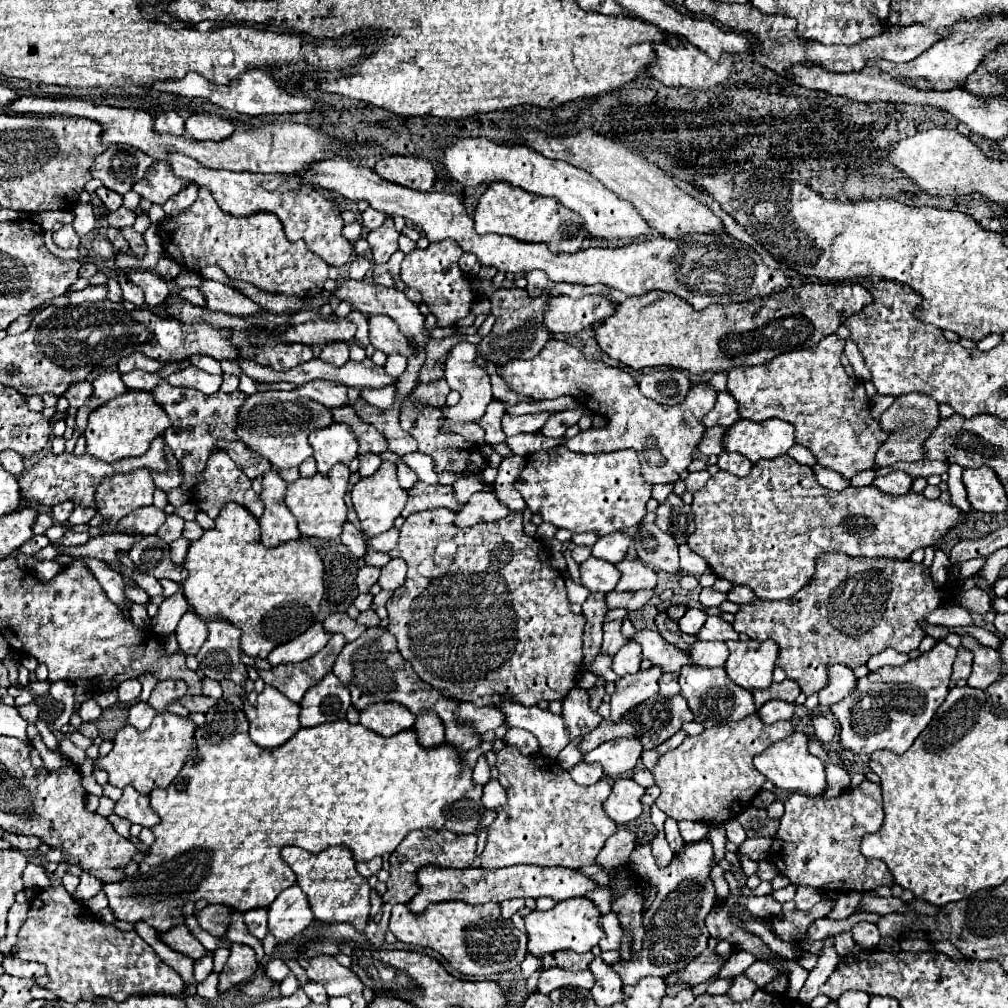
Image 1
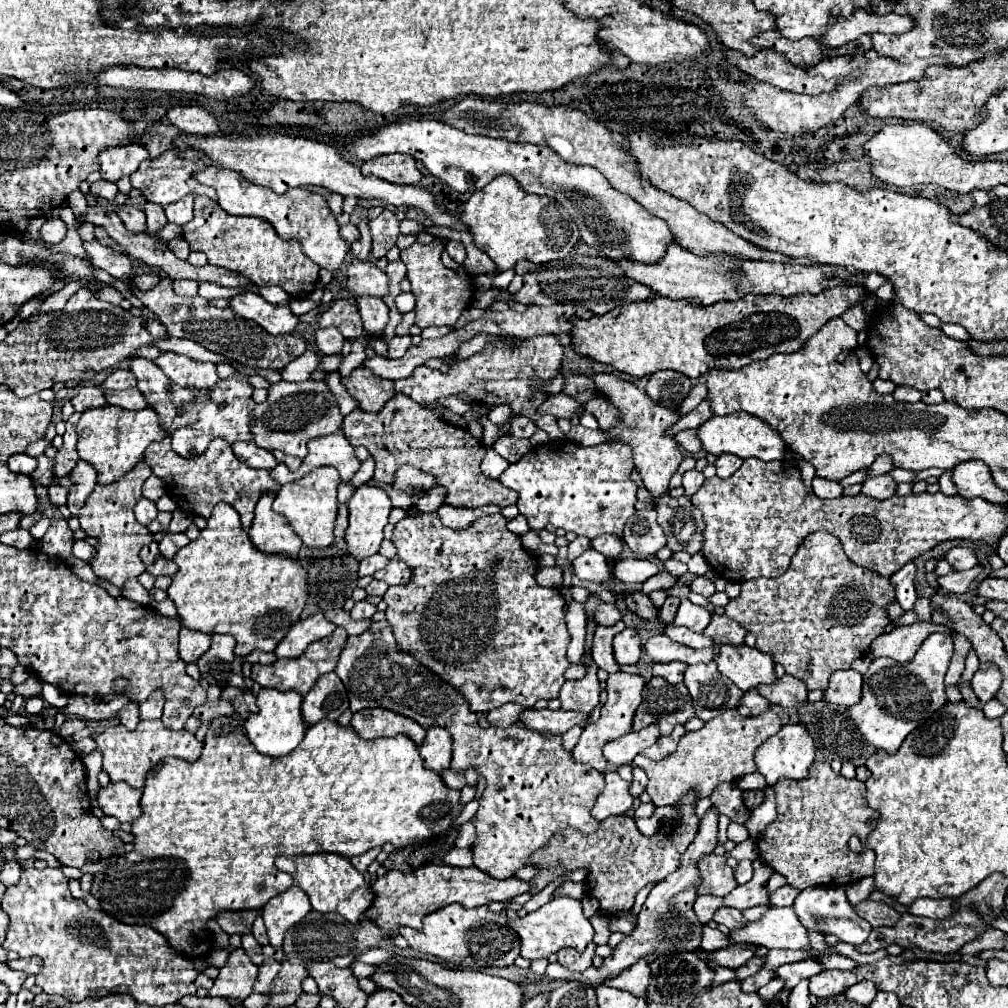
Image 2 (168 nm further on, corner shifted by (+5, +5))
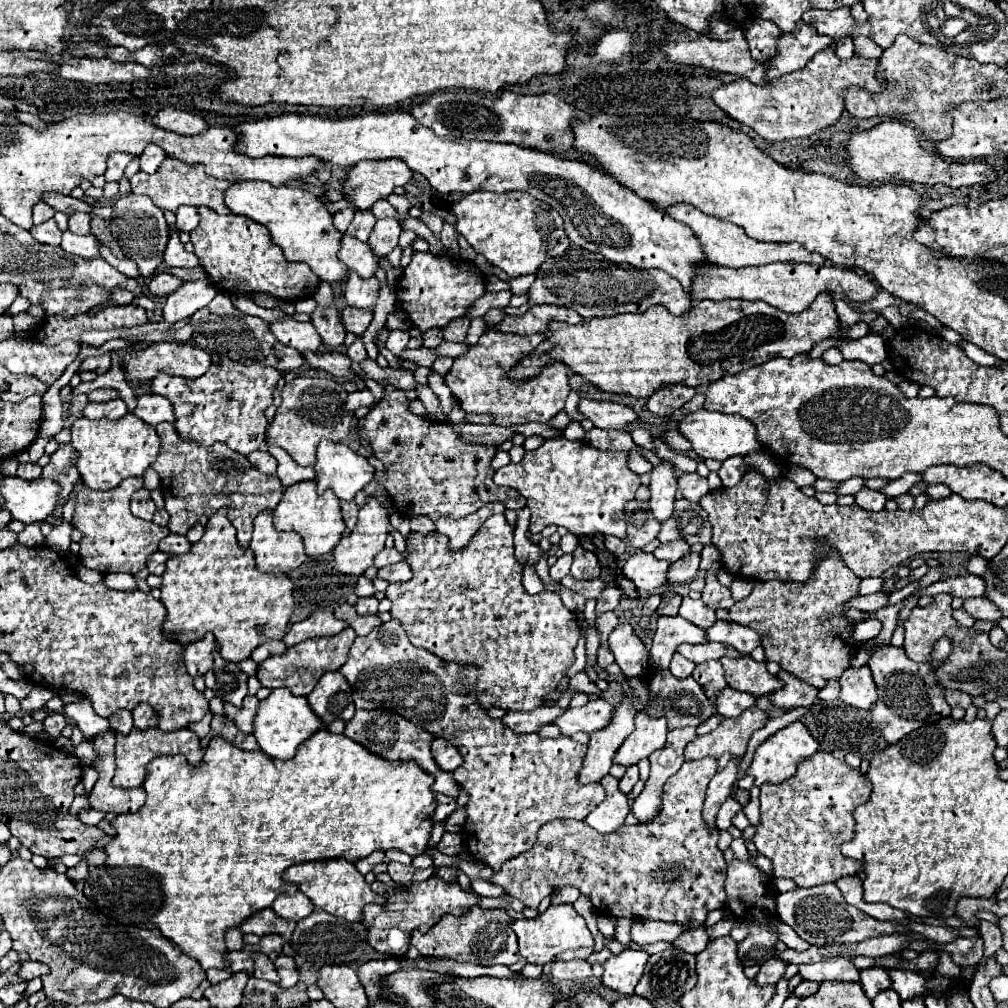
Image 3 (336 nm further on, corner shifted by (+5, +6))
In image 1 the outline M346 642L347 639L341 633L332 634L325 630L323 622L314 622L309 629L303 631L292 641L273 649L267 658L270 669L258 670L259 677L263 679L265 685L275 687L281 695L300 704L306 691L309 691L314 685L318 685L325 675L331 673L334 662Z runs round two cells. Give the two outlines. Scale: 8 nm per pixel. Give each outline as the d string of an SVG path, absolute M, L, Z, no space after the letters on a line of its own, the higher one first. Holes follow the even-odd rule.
M314 622L309 629L301 635L276 647L268 655L267 662L270 666L280 664L300 663L310 659L328 644L333 634L325 630L323 622Z
M341 633L333 634L328 644L310 659L297 664L280 664L270 666L267 670L260 669L259 677L265 685L275 687L281 695L300 704L306 691L318 685L325 675L331 673L334 662L346 642L347 639Z

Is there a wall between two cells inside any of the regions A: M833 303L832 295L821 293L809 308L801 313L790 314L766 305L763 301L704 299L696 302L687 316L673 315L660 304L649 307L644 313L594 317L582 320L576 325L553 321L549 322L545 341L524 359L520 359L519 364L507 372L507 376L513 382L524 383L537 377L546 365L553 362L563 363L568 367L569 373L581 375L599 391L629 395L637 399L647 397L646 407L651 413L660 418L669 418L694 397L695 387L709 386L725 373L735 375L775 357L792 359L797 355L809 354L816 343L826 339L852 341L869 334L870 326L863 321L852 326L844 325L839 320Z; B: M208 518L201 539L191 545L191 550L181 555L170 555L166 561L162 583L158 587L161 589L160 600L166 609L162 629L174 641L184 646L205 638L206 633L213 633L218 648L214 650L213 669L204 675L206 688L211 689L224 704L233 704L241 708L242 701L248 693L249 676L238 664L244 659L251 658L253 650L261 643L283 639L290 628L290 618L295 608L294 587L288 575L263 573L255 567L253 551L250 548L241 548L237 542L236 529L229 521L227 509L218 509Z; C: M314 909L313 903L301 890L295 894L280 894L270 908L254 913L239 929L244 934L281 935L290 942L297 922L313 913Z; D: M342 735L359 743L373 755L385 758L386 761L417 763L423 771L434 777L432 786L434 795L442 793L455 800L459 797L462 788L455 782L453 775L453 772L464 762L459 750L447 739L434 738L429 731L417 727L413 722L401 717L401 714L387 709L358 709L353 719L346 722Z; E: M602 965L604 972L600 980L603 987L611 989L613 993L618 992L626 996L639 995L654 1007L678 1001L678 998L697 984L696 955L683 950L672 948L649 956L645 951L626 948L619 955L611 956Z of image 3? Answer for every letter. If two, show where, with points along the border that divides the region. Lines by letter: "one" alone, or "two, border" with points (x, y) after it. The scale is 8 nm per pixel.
A: two, border (694, 387), (679, 383), (666, 384), (647, 397)
B: two, border (218, 648), (218, 652), (226, 660), (237, 664)
C: two, border (269, 908), (282, 918), (296, 922)
D: two, border (434, 738), (431, 744), (433, 759), (440, 768), (452, 772)
E: two, border (649, 956), (642, 975), (633, 990), (634, 993)

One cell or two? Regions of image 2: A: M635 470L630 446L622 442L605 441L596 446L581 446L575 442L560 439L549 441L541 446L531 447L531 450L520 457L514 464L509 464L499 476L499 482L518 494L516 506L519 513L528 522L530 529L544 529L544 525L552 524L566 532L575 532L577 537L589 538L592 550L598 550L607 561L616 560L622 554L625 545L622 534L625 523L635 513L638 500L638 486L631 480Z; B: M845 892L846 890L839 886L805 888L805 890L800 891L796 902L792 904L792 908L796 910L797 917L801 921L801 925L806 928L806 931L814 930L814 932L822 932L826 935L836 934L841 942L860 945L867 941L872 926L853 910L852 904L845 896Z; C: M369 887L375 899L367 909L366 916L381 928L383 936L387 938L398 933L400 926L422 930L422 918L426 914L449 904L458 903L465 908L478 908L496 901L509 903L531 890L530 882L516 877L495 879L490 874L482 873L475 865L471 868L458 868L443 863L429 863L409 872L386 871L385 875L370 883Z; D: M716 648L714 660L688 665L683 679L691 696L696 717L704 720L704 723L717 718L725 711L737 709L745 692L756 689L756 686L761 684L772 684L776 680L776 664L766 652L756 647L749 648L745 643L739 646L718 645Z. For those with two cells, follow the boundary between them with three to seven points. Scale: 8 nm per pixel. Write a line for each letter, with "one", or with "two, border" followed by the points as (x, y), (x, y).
A: two, border (621, 537), (615, 533), (600, 533), (590, 541)
B: one
C: one
D: two, border (714, 660), (716, 667), (744, 692)

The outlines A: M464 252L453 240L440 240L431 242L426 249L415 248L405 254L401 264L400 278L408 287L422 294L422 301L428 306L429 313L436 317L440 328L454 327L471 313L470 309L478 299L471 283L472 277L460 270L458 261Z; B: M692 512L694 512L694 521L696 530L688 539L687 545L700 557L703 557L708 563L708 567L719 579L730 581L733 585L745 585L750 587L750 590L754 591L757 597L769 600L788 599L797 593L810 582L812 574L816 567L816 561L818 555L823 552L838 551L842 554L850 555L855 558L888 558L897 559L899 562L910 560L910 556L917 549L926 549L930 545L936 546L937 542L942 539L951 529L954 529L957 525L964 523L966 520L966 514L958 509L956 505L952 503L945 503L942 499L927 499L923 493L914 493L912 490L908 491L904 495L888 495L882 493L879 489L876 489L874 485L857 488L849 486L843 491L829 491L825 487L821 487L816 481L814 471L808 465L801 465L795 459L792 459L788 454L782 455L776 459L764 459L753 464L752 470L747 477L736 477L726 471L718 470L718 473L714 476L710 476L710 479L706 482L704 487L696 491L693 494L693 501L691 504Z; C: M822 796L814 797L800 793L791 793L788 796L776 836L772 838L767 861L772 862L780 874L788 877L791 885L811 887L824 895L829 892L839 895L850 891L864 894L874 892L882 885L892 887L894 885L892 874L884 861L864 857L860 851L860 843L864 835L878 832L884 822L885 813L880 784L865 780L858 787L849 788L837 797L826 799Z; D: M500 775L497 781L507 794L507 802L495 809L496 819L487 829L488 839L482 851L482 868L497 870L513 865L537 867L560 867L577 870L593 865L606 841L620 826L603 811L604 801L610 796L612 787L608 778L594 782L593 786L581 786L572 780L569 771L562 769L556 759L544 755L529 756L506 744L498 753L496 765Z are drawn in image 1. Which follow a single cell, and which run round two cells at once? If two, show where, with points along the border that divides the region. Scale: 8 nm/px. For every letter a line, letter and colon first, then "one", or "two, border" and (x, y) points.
A: one
B: one
C: one
D: one

